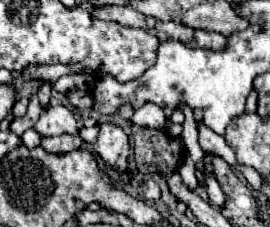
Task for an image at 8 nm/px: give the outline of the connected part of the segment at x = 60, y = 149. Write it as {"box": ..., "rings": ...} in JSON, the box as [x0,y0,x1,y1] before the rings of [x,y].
{"box":[41,134,81,154],"rings":[[[61,134],[61,136],[49,136],[41,140],[41,146],[47,152],[53,154],[65,154],[71,150],[77,150],[81,146],[81,138],[77,134]]]}

